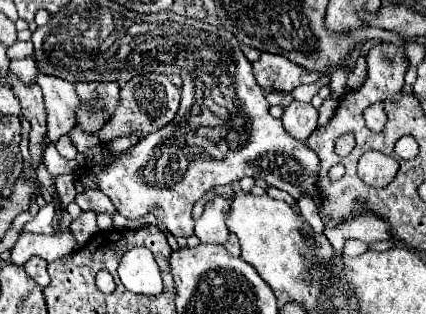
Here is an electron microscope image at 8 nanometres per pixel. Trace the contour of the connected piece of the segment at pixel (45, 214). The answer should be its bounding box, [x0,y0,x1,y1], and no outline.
[23,203,56,236]

